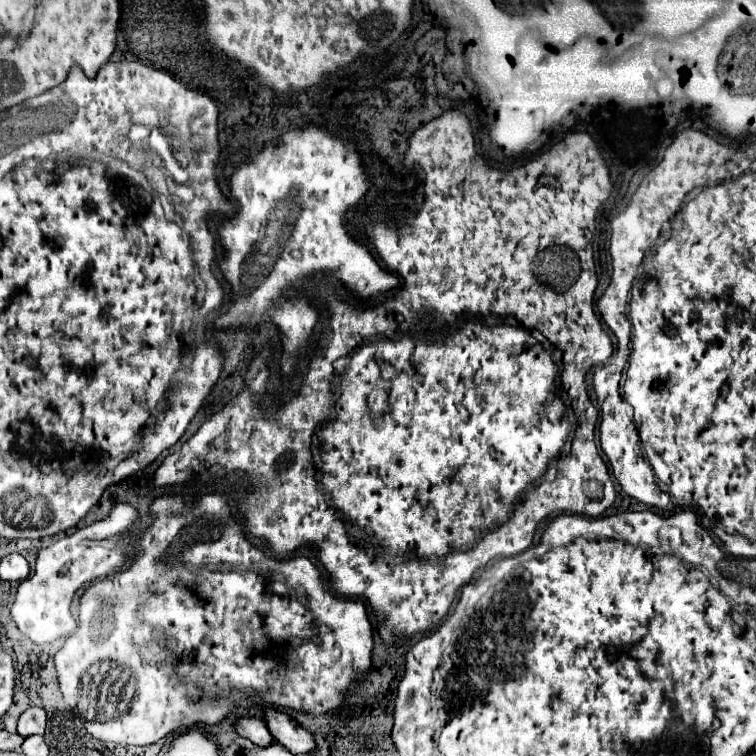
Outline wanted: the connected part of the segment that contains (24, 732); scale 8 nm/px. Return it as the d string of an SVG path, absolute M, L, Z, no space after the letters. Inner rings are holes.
M27 708L17 724L17 732L23 738L29 738L33 734L43 734L45 732L45 710L43 708Z

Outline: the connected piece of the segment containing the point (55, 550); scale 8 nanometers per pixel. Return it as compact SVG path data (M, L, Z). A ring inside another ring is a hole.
M117 504L105 520L85 526L39 550L35 574L19 584L17 598L11 608L13 622L33 644L45 646L75 632L77 622L71 616L71 600L75 592L85 582L103 578L121 568L125 554L119 550L119 534L125 534L133 520L137 520L137 510L131 504Z

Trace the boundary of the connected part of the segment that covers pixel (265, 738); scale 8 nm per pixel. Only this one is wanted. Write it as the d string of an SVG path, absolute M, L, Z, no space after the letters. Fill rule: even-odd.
M241 718L237 722L237 732L259 746L271 746L275 742L267 724L263 720L257 720L257 718Z

